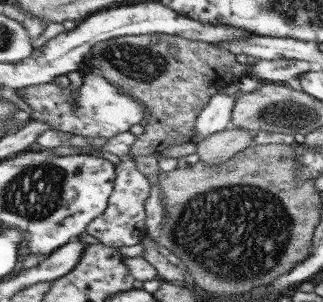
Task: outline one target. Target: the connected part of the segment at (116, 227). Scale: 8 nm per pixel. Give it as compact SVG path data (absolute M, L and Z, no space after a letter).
M132 154L121 157L120 163L116 164L116 179L109 206L102 215L99 215L88 225L86 233L95 237L100 242L110 247L126 247L126 245L138 245L148 235L146 229L146 199L150 197L150 180L140 171L137 161Z

